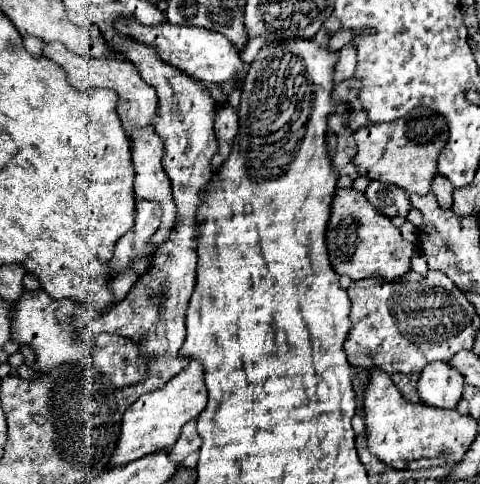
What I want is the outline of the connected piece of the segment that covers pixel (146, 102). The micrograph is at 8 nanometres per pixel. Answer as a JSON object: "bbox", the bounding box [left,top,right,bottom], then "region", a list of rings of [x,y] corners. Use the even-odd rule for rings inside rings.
{"bbox":[43,43,157,135],"region":[[[45,43],[43,47],[43,55],[51,61],[55,61],[65,73],[69,83],[79,89],[95,89],[95,87],[109,87],[115,89],[117,93],[117,113],[119,119],[123,123],[123,129],[127,131],[127,135],[131,135],[131,129],[135,127],[145,127],[151,125],[151,119],[155,115],[157,109],[157,93],[153,87],[149,87],[141,75],[135,71],[133,63],[129,63],[127,59],[115,59],[115,55],[107,57],[107,59],[95,59],[95,57],[79,57],[71,51],[67,51],[67,47],[63,43]]]}

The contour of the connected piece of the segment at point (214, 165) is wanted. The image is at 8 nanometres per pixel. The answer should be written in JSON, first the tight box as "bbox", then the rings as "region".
{"bbox":[211,103,239,169],"region":[[[225,103],[217,109],[215,113],[215,137],[217,137],[217,153],[211,159],[211,169],[219,169],[219,165],[229,157],[229,151],[233,147],[233,139],[237,135],[237,127],[239,127],[239,119],[237,119],[237,111]]]}

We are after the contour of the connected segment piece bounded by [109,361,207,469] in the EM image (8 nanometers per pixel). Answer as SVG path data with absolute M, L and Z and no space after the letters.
M191 361L175 379L167 381L165 387L143 395L135 405L127 409L123 415L123 427L121 427L121 437L117 441L117 449L111 457L109 467L123 467L129 461L141 459L143 455L151 455L155 451L171 449L181 433L181 427L197 419L201 411L207 405L207 389L203 383L203 365L199 361Z

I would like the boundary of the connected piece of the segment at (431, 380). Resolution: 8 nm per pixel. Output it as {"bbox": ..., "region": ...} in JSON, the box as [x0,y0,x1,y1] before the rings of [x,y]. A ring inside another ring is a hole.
{"bbox":[419,363,463,409],"region":[[[429,363],[419,379],[419,395],[425,405],[441,407],[441,409],[455,409],[461,393],[463,393],[463,375],[451,369],[449,363]]]}

